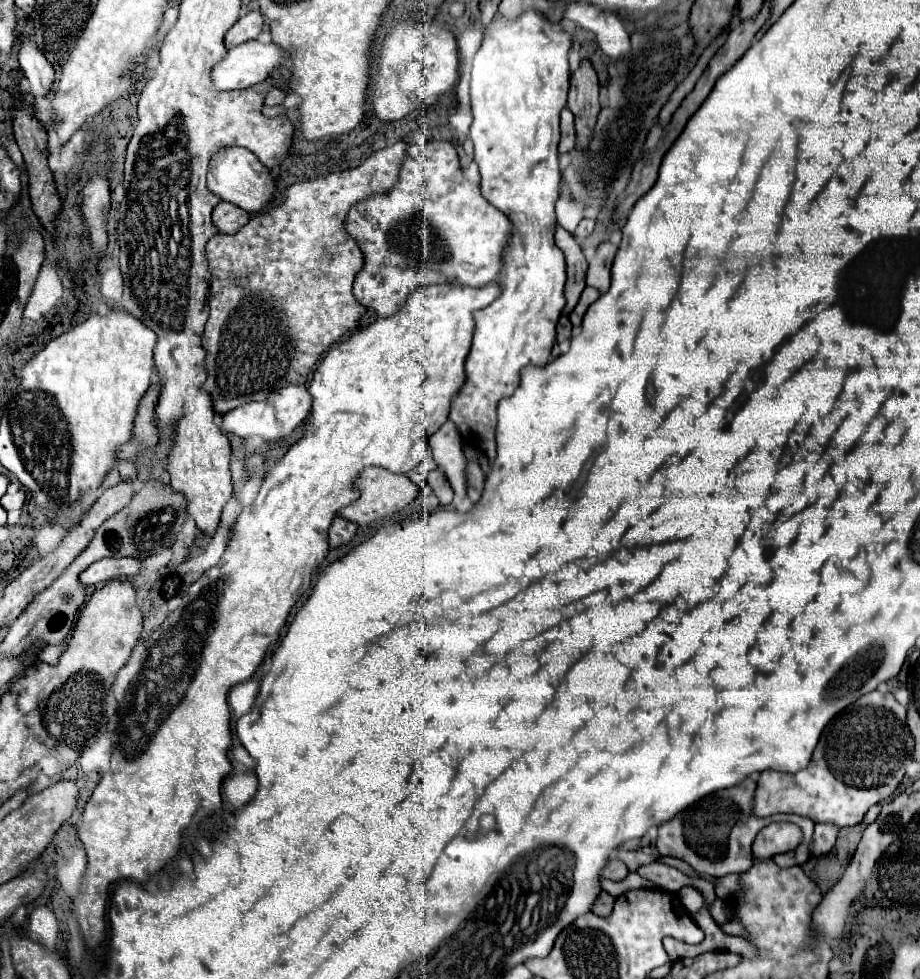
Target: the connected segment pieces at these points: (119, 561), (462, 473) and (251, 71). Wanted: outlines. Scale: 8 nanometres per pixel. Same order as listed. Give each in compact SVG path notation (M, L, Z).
M108 557L104 561L92 563L82 575L80 581L88 587L112 581L112 579L122 579L122 577L134 577L142 569L142 559L134 557Z
M446 421L432 437L430 447L434 461L450 481L456 495L466 497L466 457L462 453L462 437L452 421Z
M246 41L236 45L210 69L214 89L234 91L246 89L264 81L272 69L276 69L286 53L274 43L262 45L258 41Z

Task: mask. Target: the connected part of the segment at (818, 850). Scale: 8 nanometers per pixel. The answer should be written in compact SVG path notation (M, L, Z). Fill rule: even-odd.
M818 823L816 831L814 831L814 837L812 837L812 845L810 845L810 855L812 857L826 855L832 849L832 845L834 845L836 835L838 835L838 827L836 825Z

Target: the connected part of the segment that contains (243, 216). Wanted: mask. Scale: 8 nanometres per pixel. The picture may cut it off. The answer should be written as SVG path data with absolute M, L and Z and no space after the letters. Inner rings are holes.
M218 203L214 207L214 213L212 213L212 221L218 229L218 233L224 233L224 235L234 235L242 225L246 225L250 219L250 213L232 205L232 203Z

